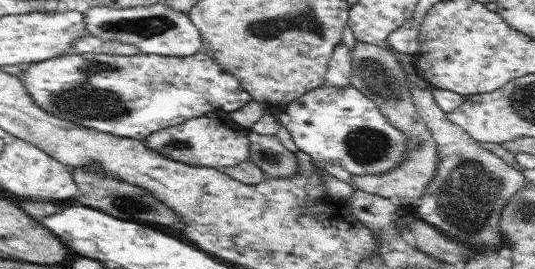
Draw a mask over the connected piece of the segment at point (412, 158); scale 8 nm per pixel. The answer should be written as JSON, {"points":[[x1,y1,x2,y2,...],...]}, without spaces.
{"points":[[428,129,428,133,430,133,430,137,406,137,406,139,410,139,409,149,406,149,404,161,396,169,378,175,352,175,356,187,359,190,386,198,398,196,401,205,412,206,410,199,424,195,428,183,438,171,438,158,442,157,442,155,437,155,439,145,436,145,436,140,432,137,432,130]]}

